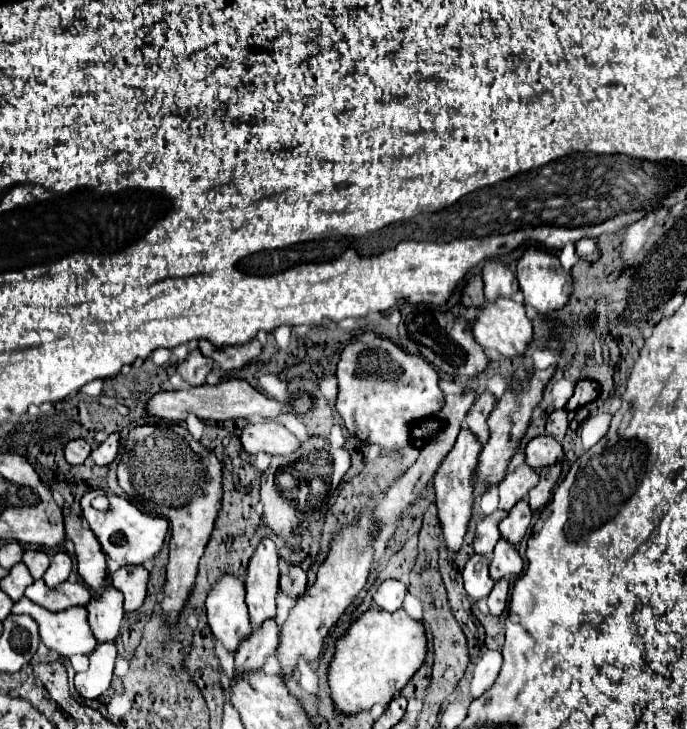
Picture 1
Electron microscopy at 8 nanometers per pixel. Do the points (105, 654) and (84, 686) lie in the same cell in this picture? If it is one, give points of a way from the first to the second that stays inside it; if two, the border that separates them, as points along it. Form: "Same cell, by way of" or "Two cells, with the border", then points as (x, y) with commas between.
Same cell, by way of (100, 671)

